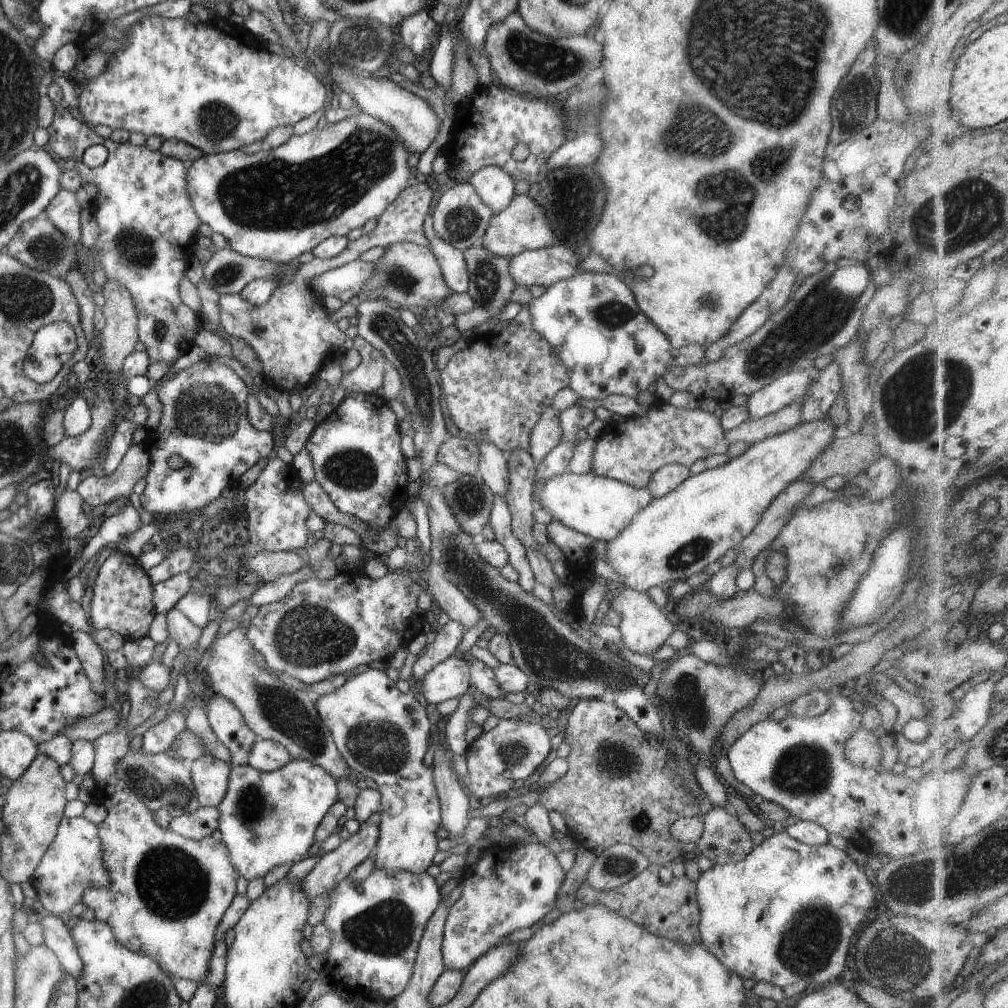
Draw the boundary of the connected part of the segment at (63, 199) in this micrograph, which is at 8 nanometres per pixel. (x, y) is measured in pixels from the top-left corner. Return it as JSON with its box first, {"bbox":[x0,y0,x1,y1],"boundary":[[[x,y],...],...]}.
{"bbox":[43,188,80,245],"boundary":[[[60,188],[43,212],[43,216],[49,217],[55,228],[74,245],[80,240],[80,198],[80,193]]]}

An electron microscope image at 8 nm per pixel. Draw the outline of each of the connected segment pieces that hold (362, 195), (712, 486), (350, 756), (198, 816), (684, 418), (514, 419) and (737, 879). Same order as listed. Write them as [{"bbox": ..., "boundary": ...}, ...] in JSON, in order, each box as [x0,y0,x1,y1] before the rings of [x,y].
[{"bbox":[185,111,411,264],"boundary":[[[359,111],[357,114],[349,115],[334,124],[327,124],[321,129],[316,127],[301,134],[291,135],[283,144],[267,151],[259,150],[254,154],[245,154],[241,149],[229,149],[215,154],[202,153],[187,168],[185,173],[185,190],[189,197],[191,206],[197,215],[200,223],[207,224],[213,232],[221,234],[226,240],[226,247],[246,257],[260,258],[276,263],[295,264],[295,259],[310,250],[328,236],[346,236],[352,228],[360,228],[369,220],[377,219],[385,210],[388,204],[407,186],[407,178],[411,168],[407,167],[405,160],[408,157],[408,150],[404,147],[403,141],[396,136],[396,132],[382,120],[372,117],[369,113]]]},{"bbox":[605,414,835,593],"boundary":[[[828,414],[822,419],[797,423],[781,434],[748,445],[744,452],[730,458],[725,464],[690,474],[677,488],[649,502],[615,538],[607,541],[605,562],[623,577],[621,586],[640,593],[645,593],[653,585],[666,587],[671,582],[684,581],[694,572],[702,571],[708,564],[718,560],[719,556],[723,556],[726,550],[736,547],[751,532],[777,493],[797,480],[817,455],[835,439],[835,429]]]},{"bbox":[313,669,440,875],"boundary":[[[368,669],[347,677],[346,681],[327,694],[313,696],[319,718],[332,734],[333,742],[353,775],[371,778],[377,785],[380,800],[379,836],[374,869],[383,869],[391,875],[404,870],[418,875],[432,864],[439,838],[436,830],[440,825],[440,804],[432,779],[432,766],[423,766],[423,754],[427,752],[429,720],[424,703],[410,692],[401,693],[382,670]]]},{"bbox":[167,807,218,841],"boundary":[[[197,807],[189,814],[171,818],[167,829],[183,838],[200,841],[218,828],[218,818],[217,807]]]},{"bbox":[590,401,728,487],"boundary":[[[658,401],[645,410],[642,416],[625,418],[624,422],[607,422],[603,432],[595,440],[590,473],[615,479],[634,487],[645,487],[651,475],[663,465],[675,464],[690,467],[696,460],[715,453],[725,453],[728,442],[725,440],[720,420],[713,413],[700,407],[690,410],[674,407]]]},{"bbox":[439,306,569,451],"boundary":[[[523,306],[516,316],[507,322],[498,333],[474,334],[467,338],[467,346],[455,352],[439,371],[440,387],[443,390],[448,412],[453,424],[462,435],[485,439],[500,451],[528,450],[529,435],[540,414],[550,406],[553,395],[568,386],[569,373],[562,360],[553,355],[551,345],[533,330],[531,313]]]},{"bbox":[694,831,874,988],"boundary":[[[785,831],[764,838],[759,845],[754,846],[745,855],[745,858],[740,861],[724,865],[712,865],[712,867],[700,873],[694,887],[699,907],[698,931],[700,943],[726,969],[737,973],[739,978],[747,978],[747,980],[751,978],[754,982],[770,982],[781,988],[801,979],[809,982],[810,988],[819,987],[821,983],[835,982],[835,978],[841,974],[841,970],[845,966],[845,958],[847,958],[847,952],[849,952],[849,946],[851,946],[853,931],[871,910],[874,899],[873,886],[870,881],[865,877],[865,873],[859,868],[859,865],[855,865],[855,862],[851,860],[851,857],[844,850],[834,848],[827,842],[822,845],[806,845],[791,838]]]}]

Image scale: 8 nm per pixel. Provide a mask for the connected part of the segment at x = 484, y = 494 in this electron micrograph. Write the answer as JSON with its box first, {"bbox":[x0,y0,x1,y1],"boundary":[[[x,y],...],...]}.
{"bbox":[442,475,494,537],"boundary":[[[459,475],[442,490],[445,504],[468,535],[479,537],[488,523],[494,494],[477,475]]]}

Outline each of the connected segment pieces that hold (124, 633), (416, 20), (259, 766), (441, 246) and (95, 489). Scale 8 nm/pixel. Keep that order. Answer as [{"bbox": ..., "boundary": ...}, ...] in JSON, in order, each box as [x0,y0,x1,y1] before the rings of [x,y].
[{"bbox":[89,551,154,641],"boundary":[[[113,551],[99,566],[89,605],[91,626],[119,633],[126,641],[145,636],[154,617],[152,584],[138,561],[130,554]]]},{"bbox":[396,9,436,57],"boundary":[[[419,9],[415,13],[404,16],[404,19],[400,20],[396,28],[396,36],[398,38],[399,46],[407,46],[416,55],[424,54],[427,57],[427,45],[431,40],[435,40],[433,36],[433,30],[436,23],[429,17],[428,9]]]},{"bbox":[246,739,291,772],"boundary":[[[257,739],[249,751],[246,764],[258,771],[269,772],[281,768],[291,757],[288,750],[278,742]]]},{"bbox":[421,216,468,293],"boundary":[[[425,216],[421,228],[428,238],[429,249],[436,257],[445,284],[453,293],[465,293],[468,287],[468,274],[462,251],[454,249],[451,244],[441,240],[433,230],[431,216]]]},{"bbox":[75,442,149,506],"boundary":[[[146,442],[132,444],[111,474],[87,476],[77,483],[75,492],[90,506],[105,504],[117,495],[132,496],[133,484],[149,472]]]}]

